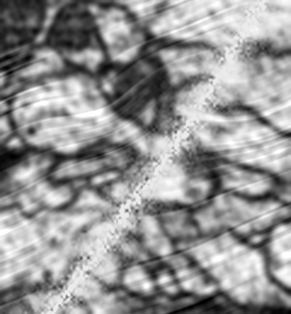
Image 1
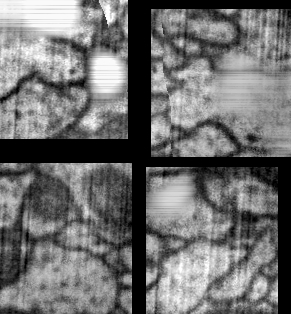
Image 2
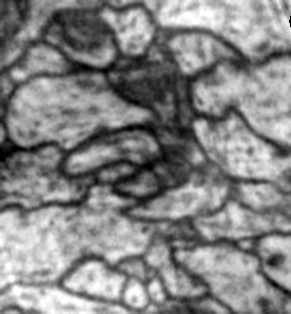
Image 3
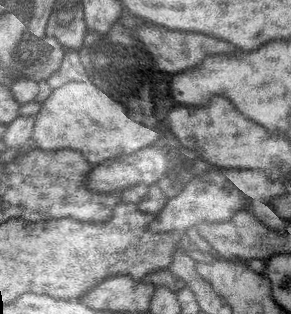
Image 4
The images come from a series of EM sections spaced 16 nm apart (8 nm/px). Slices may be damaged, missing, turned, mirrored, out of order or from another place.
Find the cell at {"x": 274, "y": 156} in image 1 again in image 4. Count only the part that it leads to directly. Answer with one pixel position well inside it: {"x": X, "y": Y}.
{"x": 220, "y": 134}

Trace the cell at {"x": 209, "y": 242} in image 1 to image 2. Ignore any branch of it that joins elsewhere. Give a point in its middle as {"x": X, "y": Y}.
{"x": 186, "y": 275}

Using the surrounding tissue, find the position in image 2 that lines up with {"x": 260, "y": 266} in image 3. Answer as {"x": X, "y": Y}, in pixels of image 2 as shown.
{"x": 162, "y": 268}

